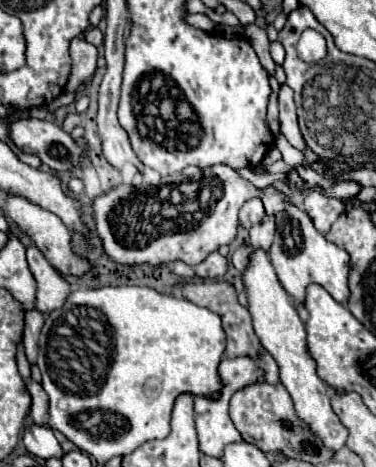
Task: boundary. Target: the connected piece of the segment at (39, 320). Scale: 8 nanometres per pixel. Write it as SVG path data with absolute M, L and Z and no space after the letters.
M37 309L29 311L25 315L25 331L23 331L23 345L25 345L25 355L29 359L31 365L35 365L37 361L37 339L41 333L41 325L43 325L45 317L43 313L39 313Z

